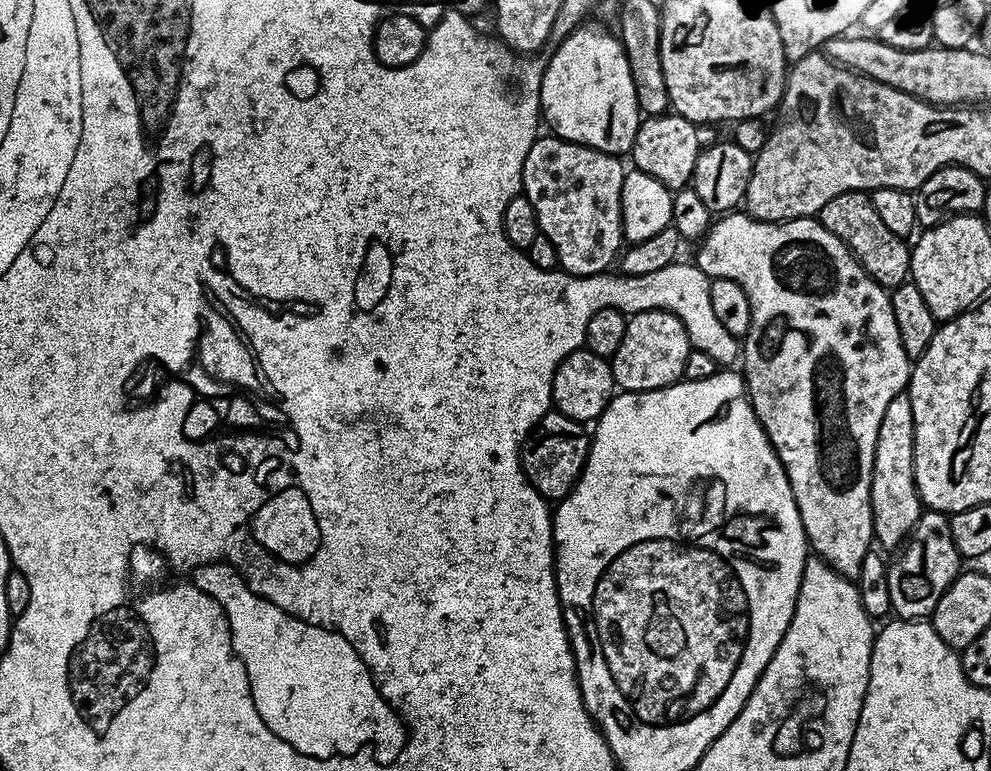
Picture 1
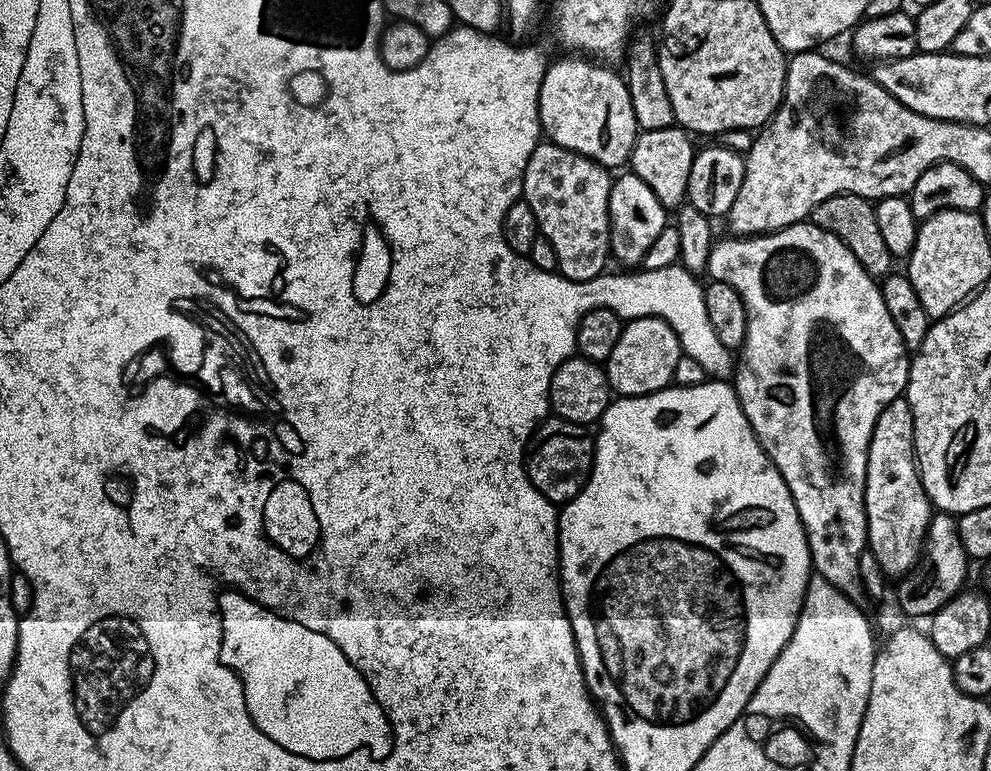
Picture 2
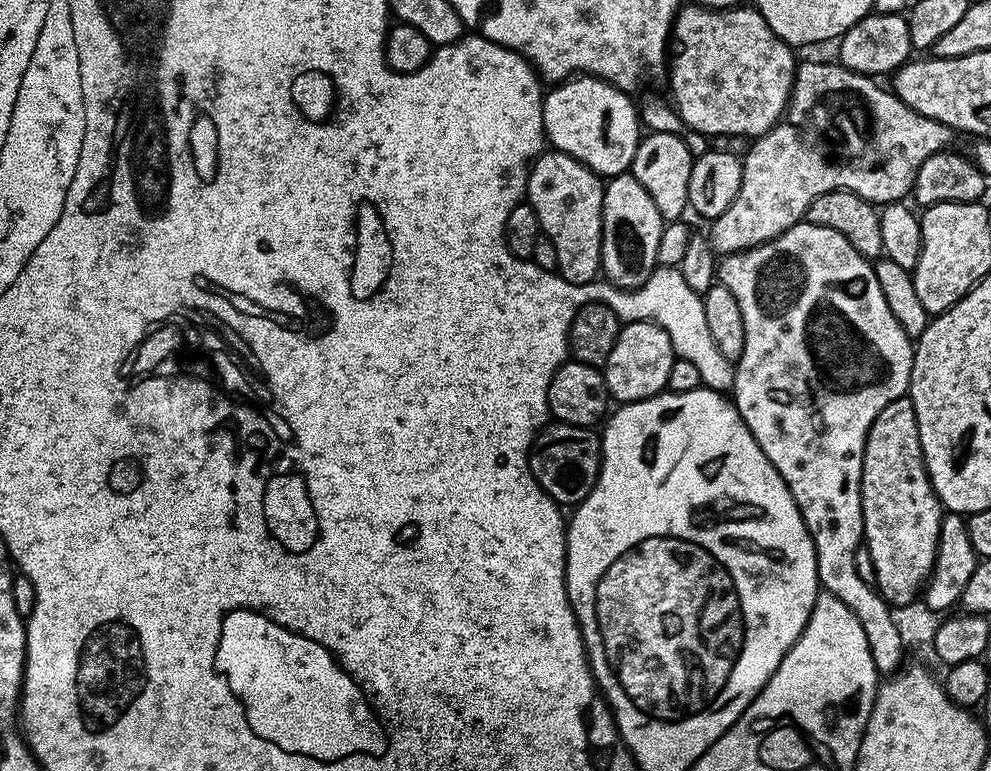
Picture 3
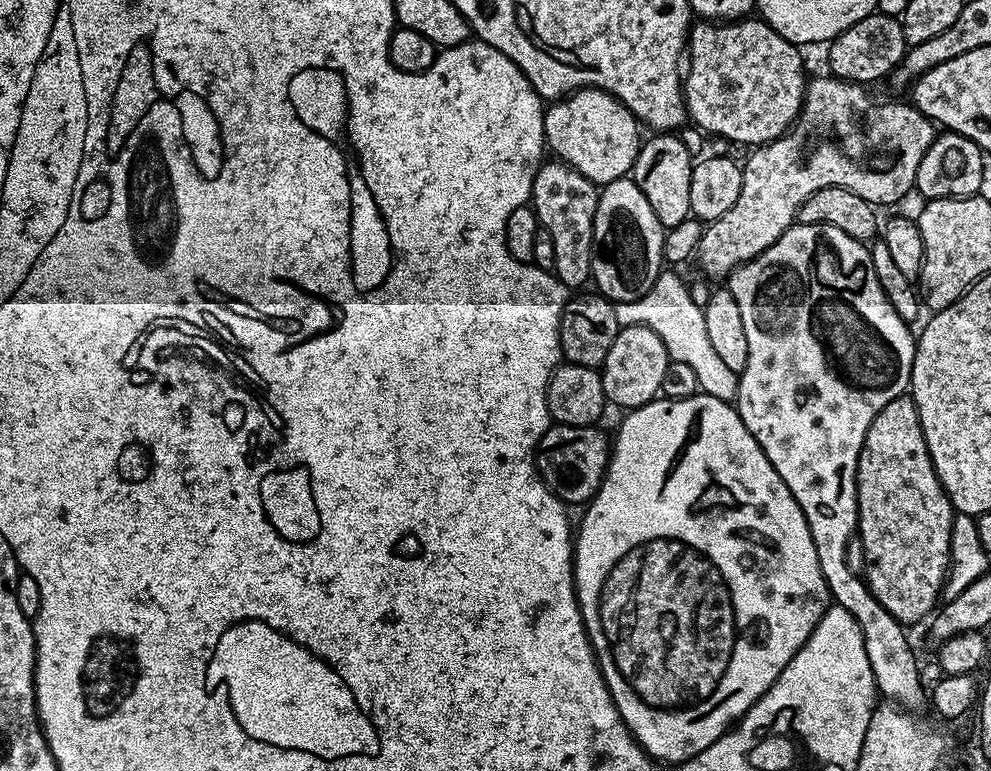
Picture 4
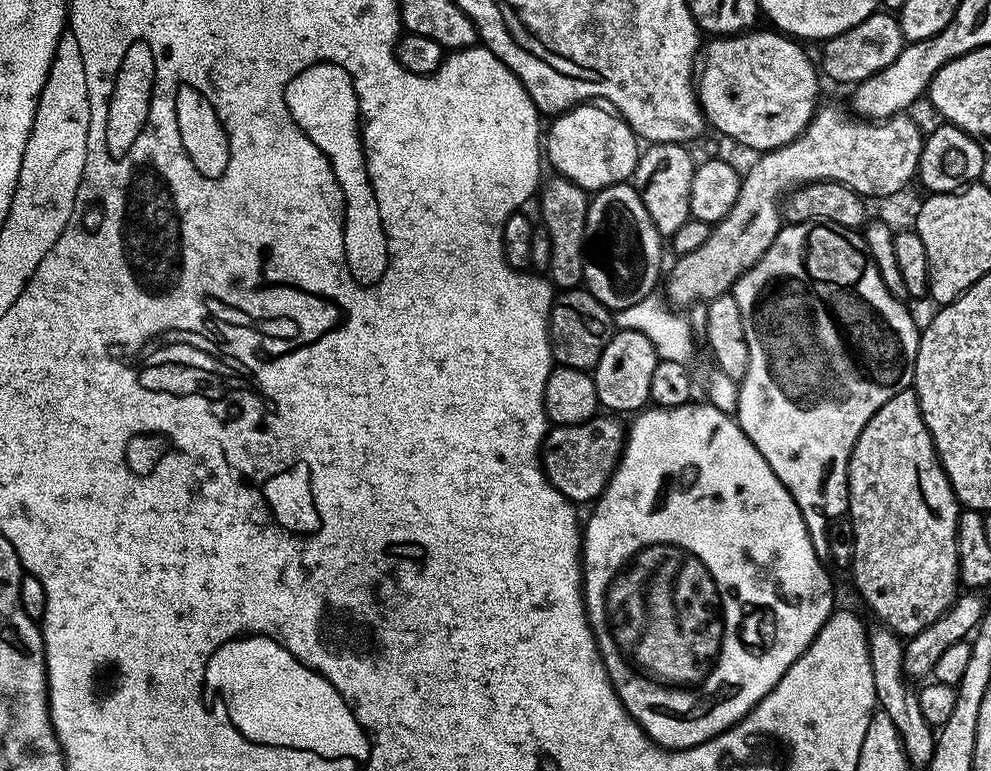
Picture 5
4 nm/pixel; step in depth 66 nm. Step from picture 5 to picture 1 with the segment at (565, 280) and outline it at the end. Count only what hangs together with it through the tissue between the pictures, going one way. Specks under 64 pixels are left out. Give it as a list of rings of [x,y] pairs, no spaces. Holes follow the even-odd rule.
[[[555,134],[541,135],[530,146],[530,154],[524,159],[522,194],[534,206],[538,218],[540,234],[554,242],[558,250],[559,267],[570,276],[598,276],[609,271],[622,248],[624,231],[620,214],[620,195],[626,171],[621,157],[608,152],[599,152],[587,148],[584,144],[575,144],[562,140]]]

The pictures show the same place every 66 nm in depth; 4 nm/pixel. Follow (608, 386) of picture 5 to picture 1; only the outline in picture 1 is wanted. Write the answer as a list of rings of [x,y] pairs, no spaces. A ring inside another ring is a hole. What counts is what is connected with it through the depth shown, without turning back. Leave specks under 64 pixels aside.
[[[646,310],[627,317],[626,334],[622,346],[610,357],[612,379],[617,389],[625,392],[653,392],[668,388],[684,375],[686,358],[693,347],[686,334],[686,326],[673,312]]]

